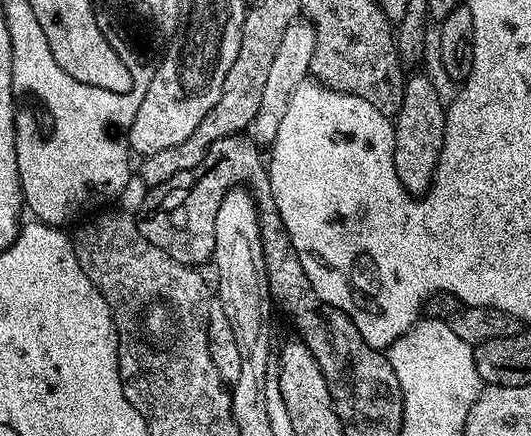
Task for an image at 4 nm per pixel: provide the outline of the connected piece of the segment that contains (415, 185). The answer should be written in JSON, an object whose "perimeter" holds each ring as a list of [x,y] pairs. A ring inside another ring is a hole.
{"perimeter":[[[411,73],[406,76],[403,84],[403,100],[401,101],[401,109],[399,114],[394,116],[393,122],[395,124],[395,168],[397,169],[397,177],[401,181],[401,185],[410,191],[412,195],[422,196],[428,189],[431,188],[431,182],[435,176],[435,167],[439,164],[439,155],[443,152],[443,134],[445,133],[445,125],[447,124],[447,112],[445,110],[445,103],[439,100],[439,91],[435,88],[435,83],[427,75],[415,75],[419,73]]]}

